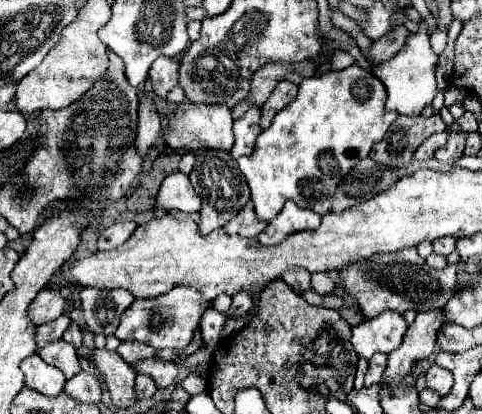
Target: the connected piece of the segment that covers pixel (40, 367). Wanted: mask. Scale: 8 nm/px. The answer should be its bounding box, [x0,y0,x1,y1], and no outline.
[21,354,65,398]

